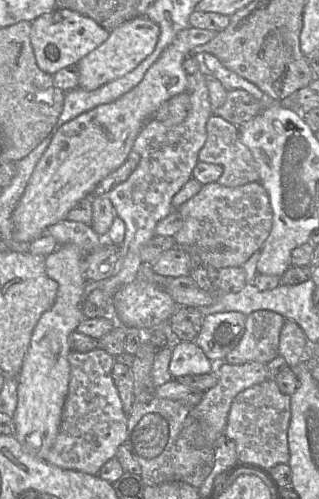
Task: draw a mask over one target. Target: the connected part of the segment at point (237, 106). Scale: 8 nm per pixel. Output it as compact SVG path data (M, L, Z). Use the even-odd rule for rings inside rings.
M234 89L228 92L226 101L221 107L213 109L212 114L239 127L273 105L294 108L295 94L283 100L270 99L266 96L257 99L245 90Z

